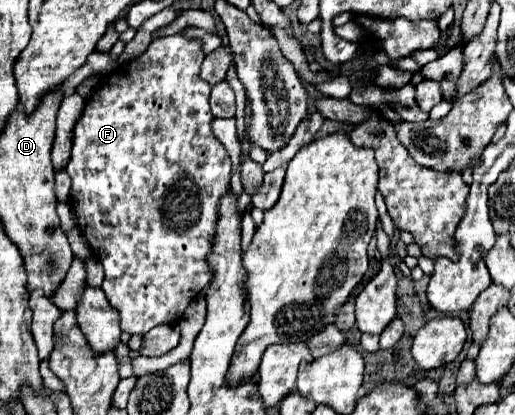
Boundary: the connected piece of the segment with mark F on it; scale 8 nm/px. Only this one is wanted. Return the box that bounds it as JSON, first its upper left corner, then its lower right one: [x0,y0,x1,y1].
[66,34,232,336]

